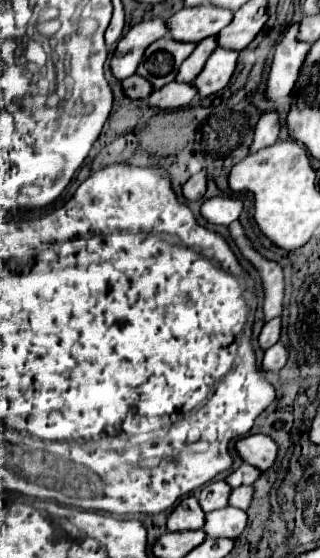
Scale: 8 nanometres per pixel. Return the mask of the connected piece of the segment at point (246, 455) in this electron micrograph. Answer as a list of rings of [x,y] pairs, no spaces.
[[[262,433],[242,437],[240,441],[236,441],[234,449],[244,463],[252,467],[260,467],[262,471],[270,469],[276,459],[276,443]]]

